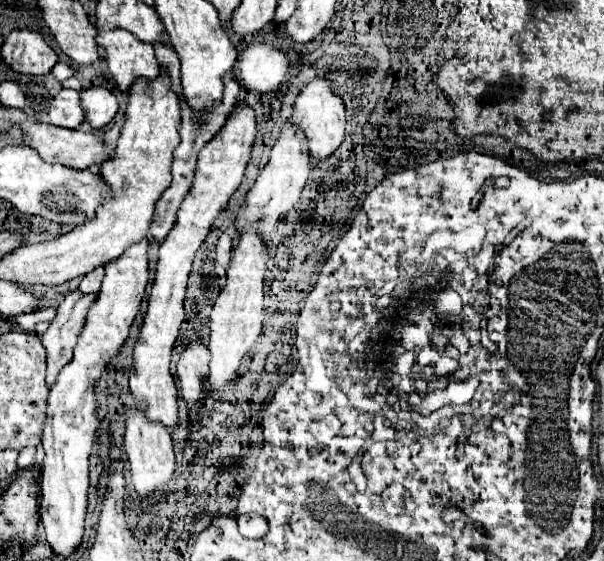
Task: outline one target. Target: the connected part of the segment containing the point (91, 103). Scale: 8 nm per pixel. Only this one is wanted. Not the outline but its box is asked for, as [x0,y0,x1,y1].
[81,86,119,130]

